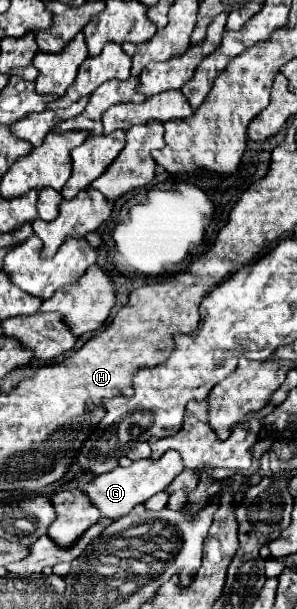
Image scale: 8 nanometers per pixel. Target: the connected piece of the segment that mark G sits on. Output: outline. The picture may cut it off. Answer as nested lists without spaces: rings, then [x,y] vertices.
[[[170,449],[156,461],[152,461],[152,459],[138,459],[130,467],[116,467],[110,473],[98,475],[94,479],[94,483],[84,493],[102,511],[102,517],[114,521],[114,519],[126,515],[136,503],[144,503],[146,499],[150,499],[158,491],[164,491],[174,481],[174,477],[182,473],[182,469],[184,469],[184,463],[182,463],[180,453]]]

